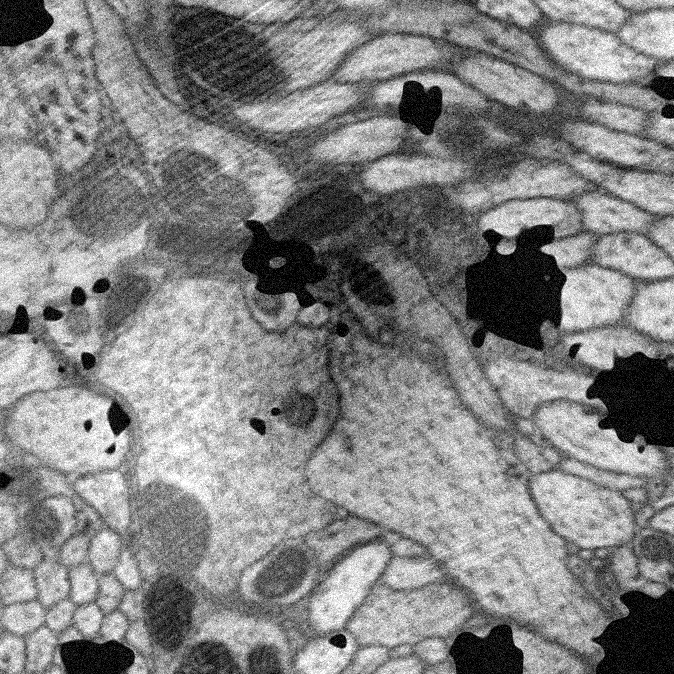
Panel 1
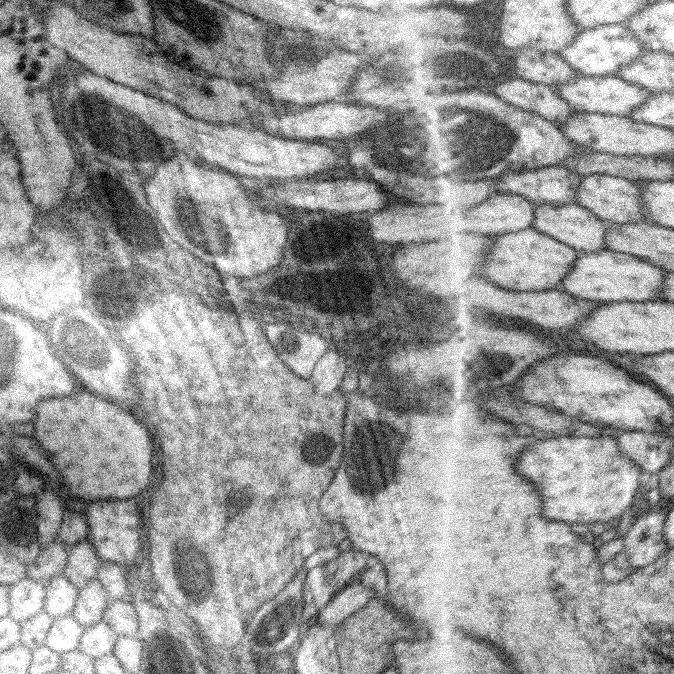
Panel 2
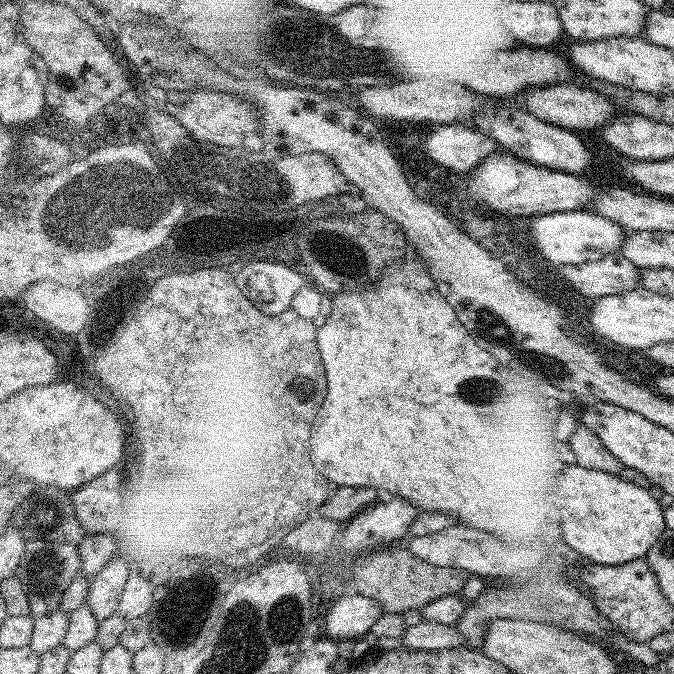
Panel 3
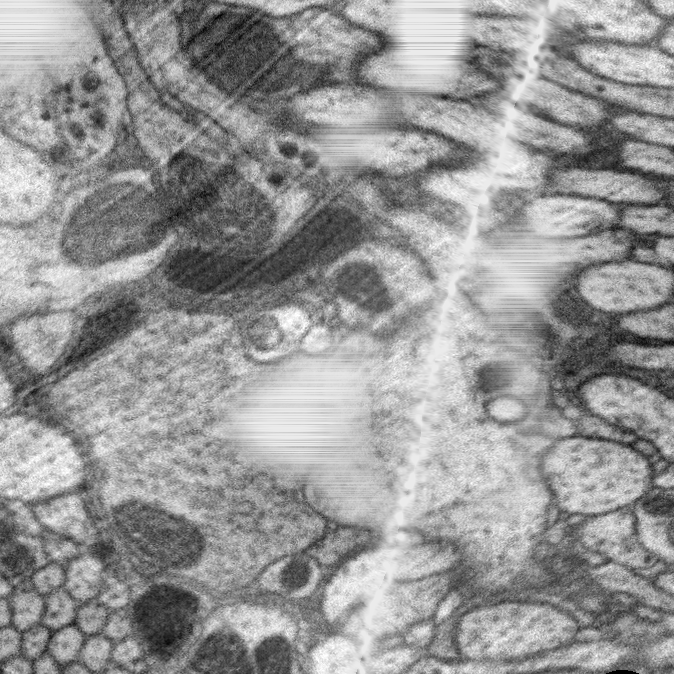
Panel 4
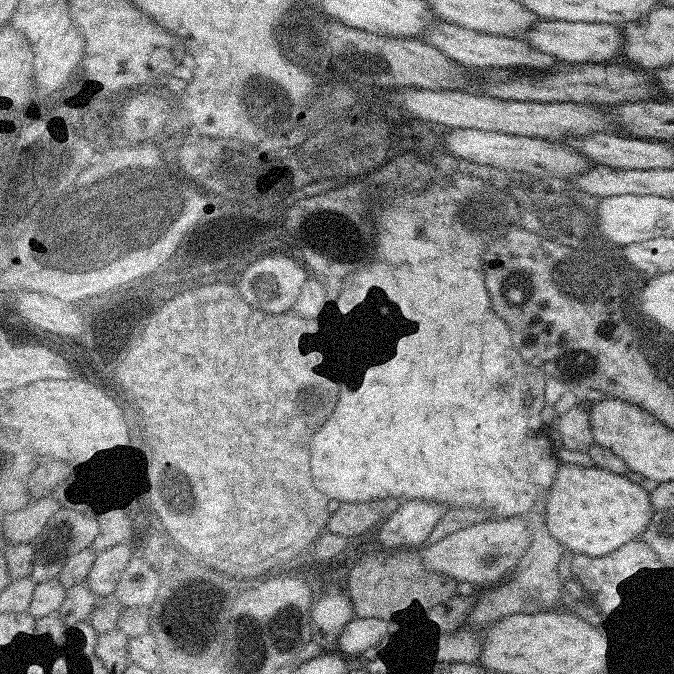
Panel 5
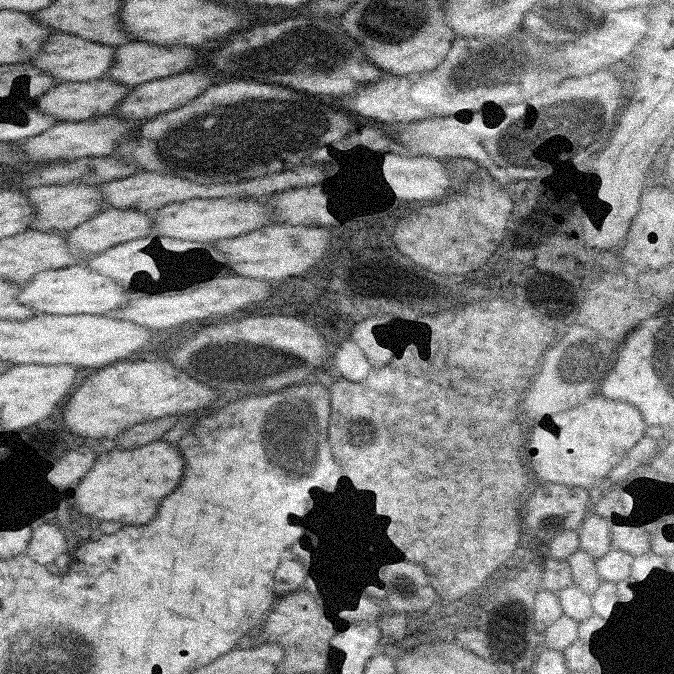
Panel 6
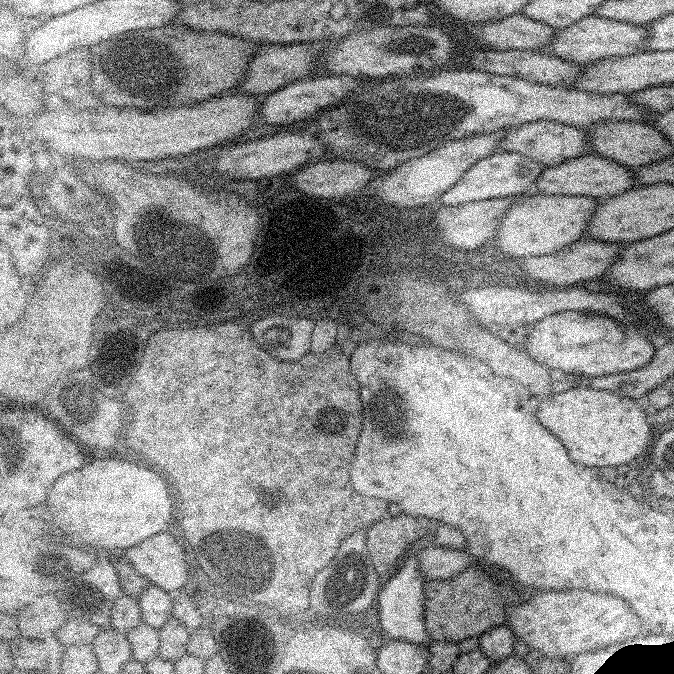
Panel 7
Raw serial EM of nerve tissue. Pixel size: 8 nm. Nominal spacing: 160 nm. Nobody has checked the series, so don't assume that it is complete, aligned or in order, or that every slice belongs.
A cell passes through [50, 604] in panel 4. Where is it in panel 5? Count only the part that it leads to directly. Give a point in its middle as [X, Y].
[80, 604]

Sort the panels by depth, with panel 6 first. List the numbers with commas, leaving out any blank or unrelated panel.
6, 2, 7, 1, 4, 3, 5

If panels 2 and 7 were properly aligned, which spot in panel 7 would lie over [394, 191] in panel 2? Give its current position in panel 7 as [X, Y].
[341, 168]

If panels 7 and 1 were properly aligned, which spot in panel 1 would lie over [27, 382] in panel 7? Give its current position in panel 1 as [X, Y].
[38, 302]

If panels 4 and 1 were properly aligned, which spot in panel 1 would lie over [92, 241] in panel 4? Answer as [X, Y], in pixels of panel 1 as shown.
[91, 227]

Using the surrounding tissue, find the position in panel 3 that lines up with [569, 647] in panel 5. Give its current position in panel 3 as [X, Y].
[586, 661]

